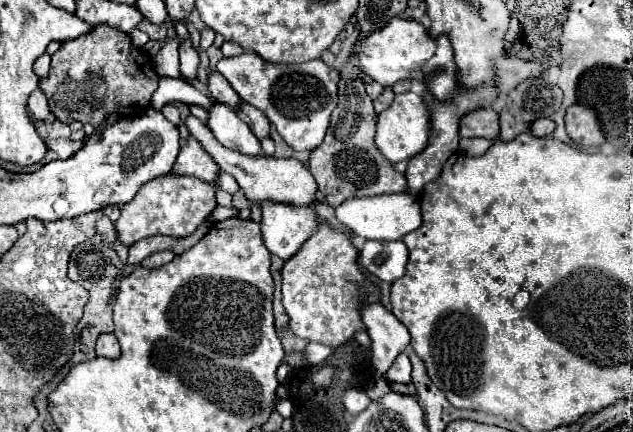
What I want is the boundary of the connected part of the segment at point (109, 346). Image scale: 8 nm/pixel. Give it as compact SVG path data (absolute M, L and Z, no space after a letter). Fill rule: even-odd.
M103 333L103 335L99 335L97 345L95 345L95 351L97 351L97 355L109 357L109 359L117 359L117 357L121 355L119 341L115 339L113 333Z

